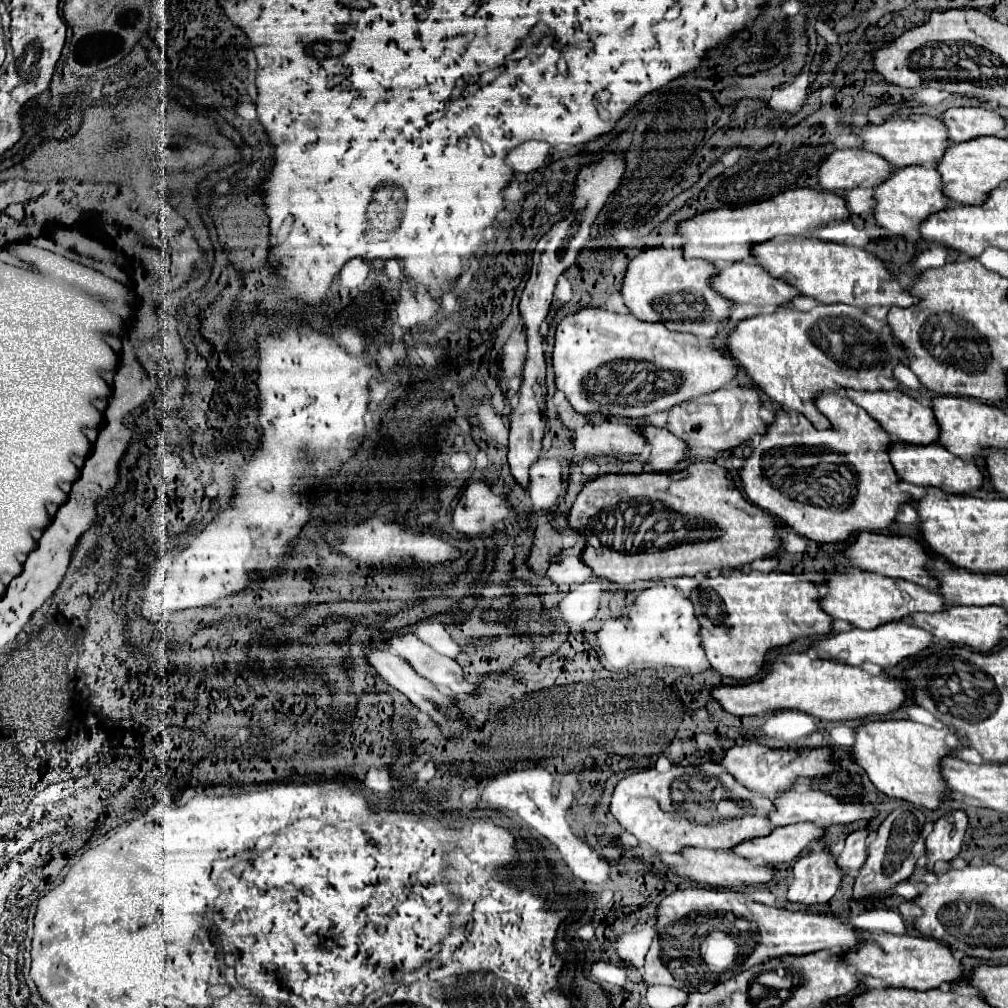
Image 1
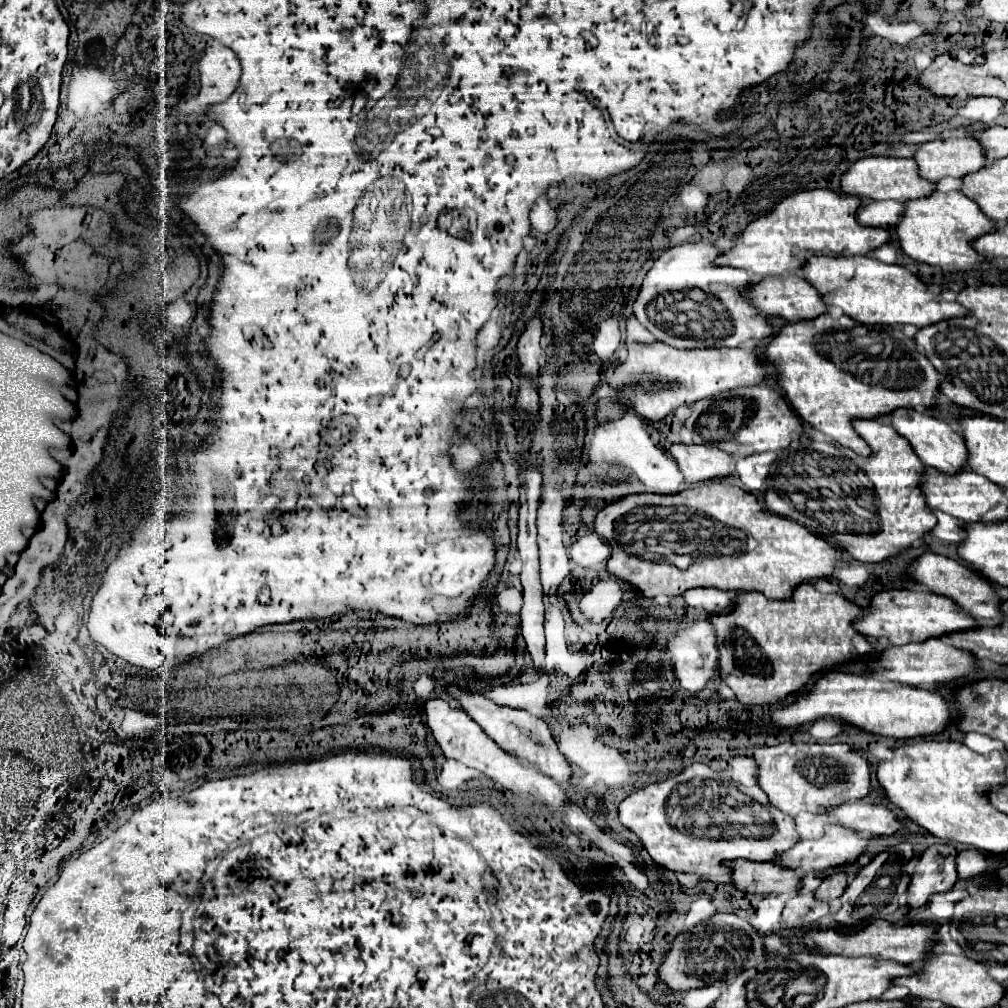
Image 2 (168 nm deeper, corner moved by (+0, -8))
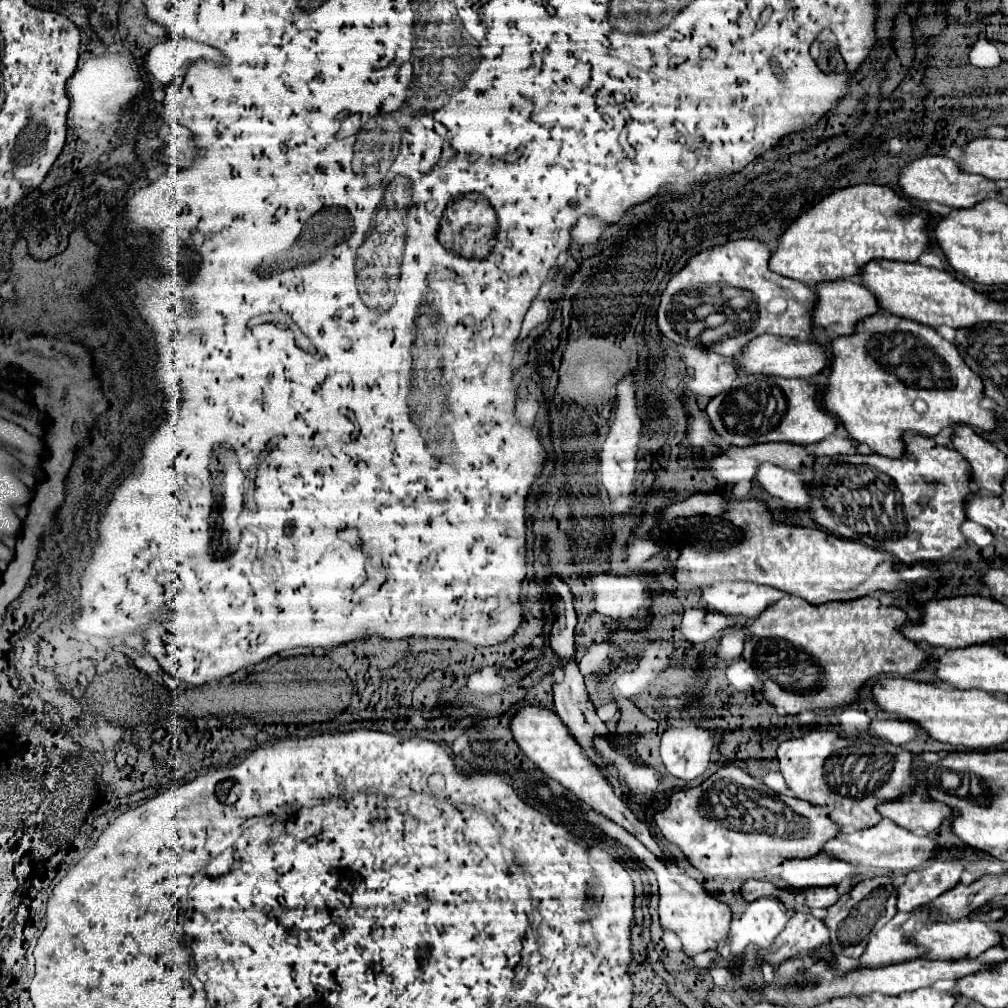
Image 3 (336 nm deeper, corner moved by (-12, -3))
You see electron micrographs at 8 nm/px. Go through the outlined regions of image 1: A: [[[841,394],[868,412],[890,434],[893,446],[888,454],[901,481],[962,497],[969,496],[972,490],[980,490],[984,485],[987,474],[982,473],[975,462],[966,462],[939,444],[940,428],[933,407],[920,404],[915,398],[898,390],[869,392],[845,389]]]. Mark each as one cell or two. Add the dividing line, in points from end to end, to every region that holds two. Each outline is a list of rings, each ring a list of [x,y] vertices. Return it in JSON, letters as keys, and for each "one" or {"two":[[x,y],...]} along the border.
{"A":{"two":[[893,443],[899,442],[911,445],[938,443]]}}

